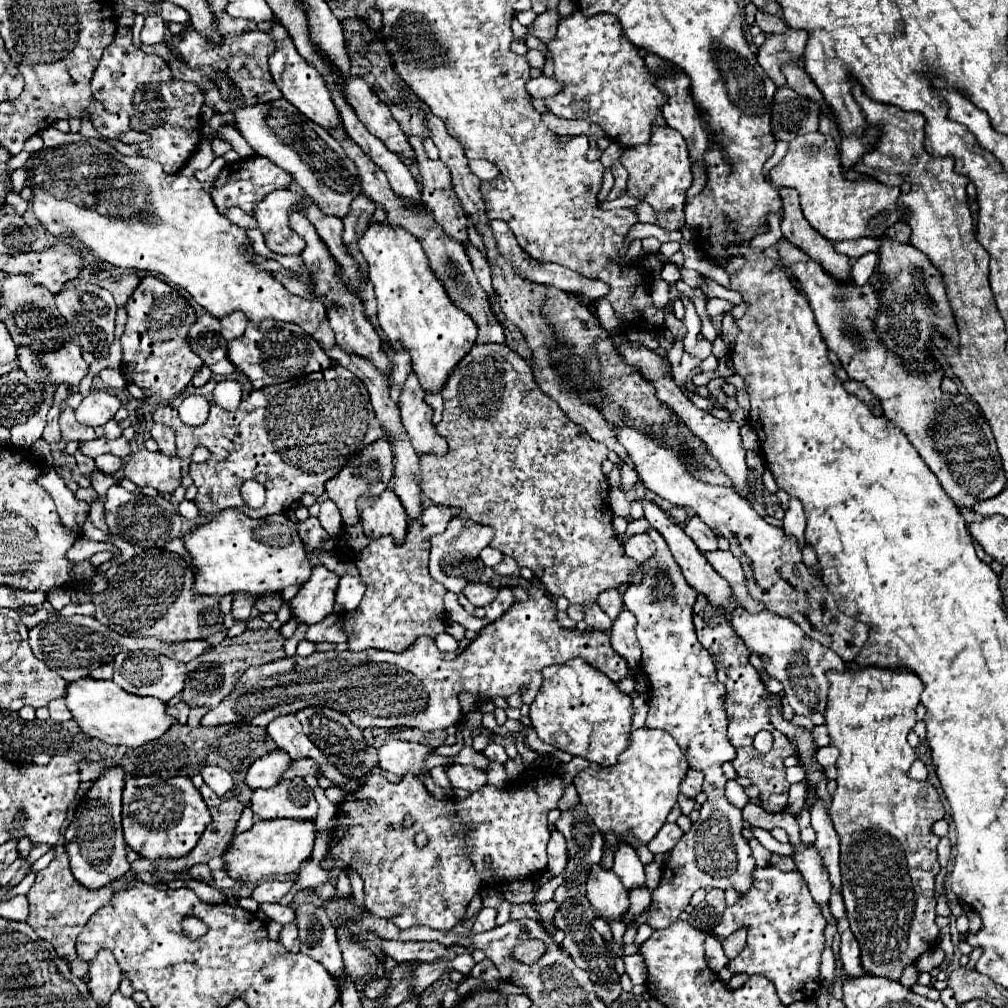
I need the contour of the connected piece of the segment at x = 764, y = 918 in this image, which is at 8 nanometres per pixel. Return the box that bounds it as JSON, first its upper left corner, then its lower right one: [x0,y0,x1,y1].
[714,865,826,1005]

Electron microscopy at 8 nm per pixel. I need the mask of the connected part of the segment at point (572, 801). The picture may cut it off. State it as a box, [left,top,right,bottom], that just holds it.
[558,784,579,811]

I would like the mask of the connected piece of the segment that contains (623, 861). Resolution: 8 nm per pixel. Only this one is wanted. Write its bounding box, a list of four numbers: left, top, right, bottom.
[614,847,644,889]

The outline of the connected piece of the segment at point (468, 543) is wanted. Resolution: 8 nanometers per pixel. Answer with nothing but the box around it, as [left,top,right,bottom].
[430,517,494,593]

